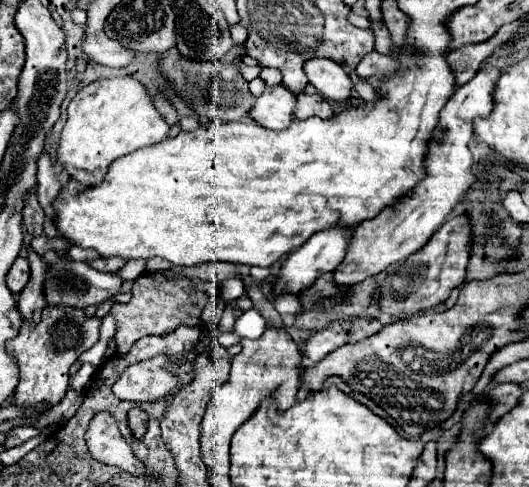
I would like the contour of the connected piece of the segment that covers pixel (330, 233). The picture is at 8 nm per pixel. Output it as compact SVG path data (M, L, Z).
M332 226L332 228L316 232L304 246L300 246L296 252L292 252L290 258L284 262L284 266L278 274L278 280L274 284L276 292L290 290L290 292L298 294L304 286L310 286L320 274L334 272L342 264L350 242L352 242L352 228L350 226Z

